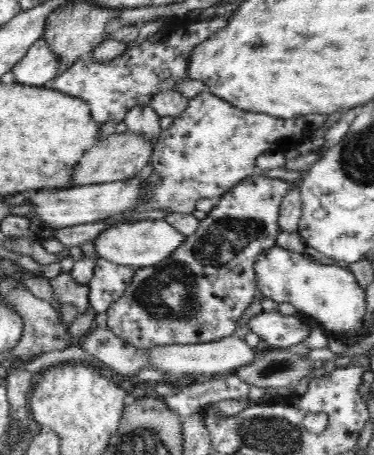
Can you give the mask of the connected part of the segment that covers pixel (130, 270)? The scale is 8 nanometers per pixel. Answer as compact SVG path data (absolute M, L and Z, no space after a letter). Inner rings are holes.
M104 258L96 261L94 275L89 282L89 303L96 313L102 313L123 298L125 290L136 275L134 266L125 266Z

